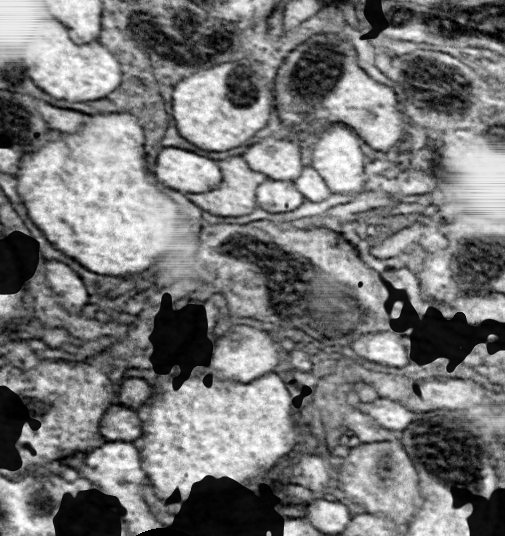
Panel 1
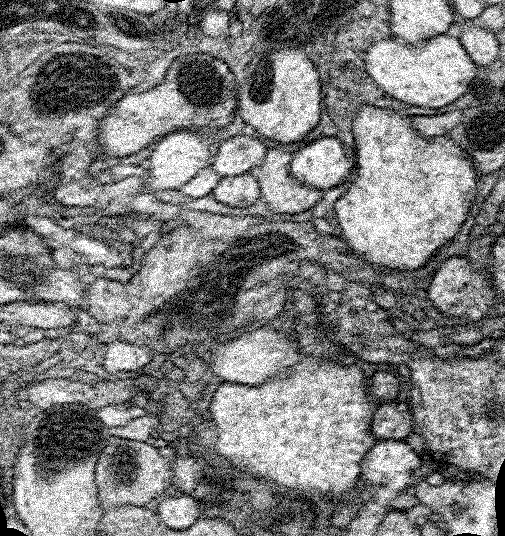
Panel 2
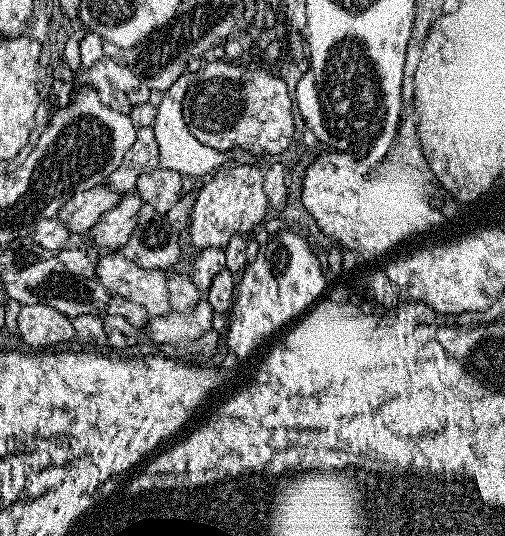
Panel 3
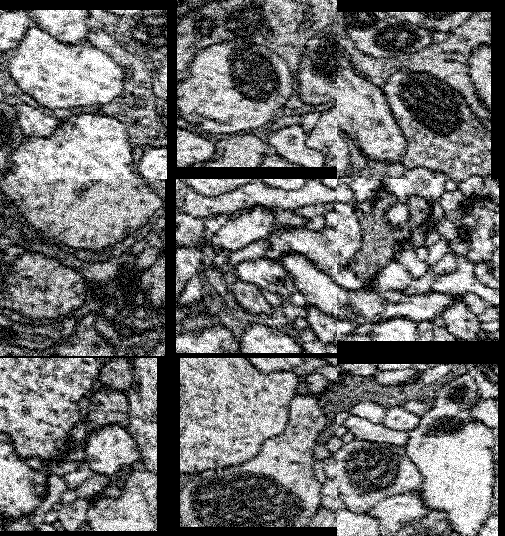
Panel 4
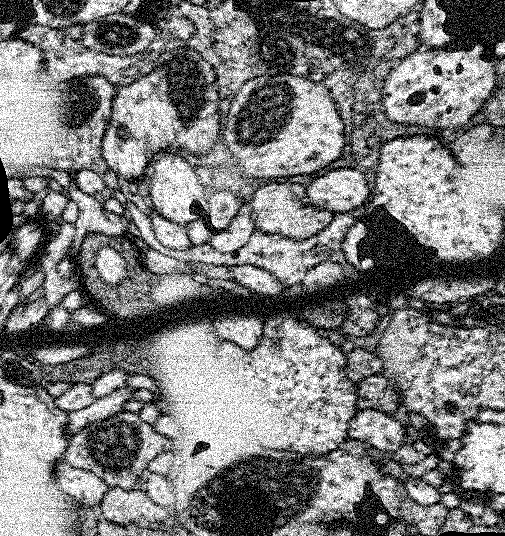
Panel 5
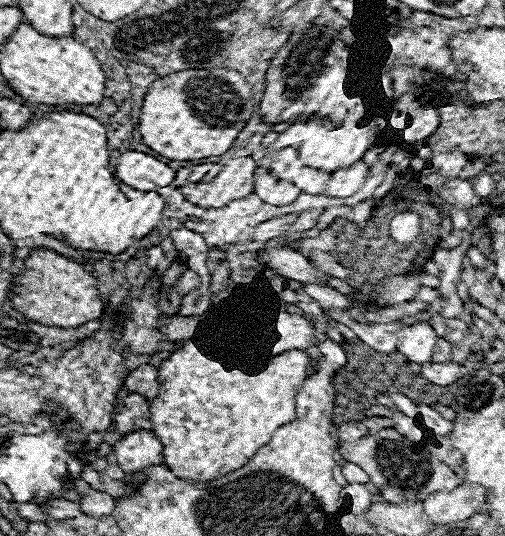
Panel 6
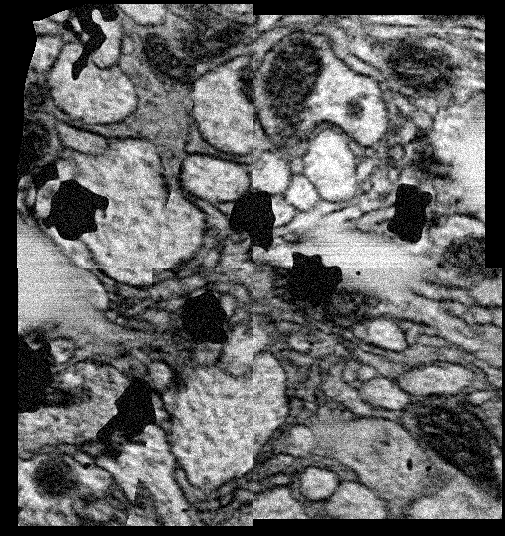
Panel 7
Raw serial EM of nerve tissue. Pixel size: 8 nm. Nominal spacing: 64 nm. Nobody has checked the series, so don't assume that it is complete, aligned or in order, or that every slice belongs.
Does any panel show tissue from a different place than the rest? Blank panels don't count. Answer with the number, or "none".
3

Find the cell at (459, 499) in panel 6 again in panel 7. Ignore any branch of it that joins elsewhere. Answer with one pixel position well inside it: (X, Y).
(356, 509)

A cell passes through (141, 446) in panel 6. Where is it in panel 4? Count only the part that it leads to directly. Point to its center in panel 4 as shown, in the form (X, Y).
(107, 451)

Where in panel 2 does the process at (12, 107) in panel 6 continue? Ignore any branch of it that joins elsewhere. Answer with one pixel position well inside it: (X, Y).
(427, 126)

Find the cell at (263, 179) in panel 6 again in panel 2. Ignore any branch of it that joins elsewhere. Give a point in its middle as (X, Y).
(242, 192)

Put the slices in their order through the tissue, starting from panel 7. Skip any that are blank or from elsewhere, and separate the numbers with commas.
7, 1, 2, 4, 5, 6

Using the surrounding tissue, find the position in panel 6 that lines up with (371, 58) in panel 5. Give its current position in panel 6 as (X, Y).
(113, 50)

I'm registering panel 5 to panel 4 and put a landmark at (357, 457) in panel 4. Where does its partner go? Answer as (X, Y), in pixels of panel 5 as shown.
(126, 435)

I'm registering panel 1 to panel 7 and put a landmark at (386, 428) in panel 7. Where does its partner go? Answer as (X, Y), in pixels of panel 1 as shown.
(388, 452)

